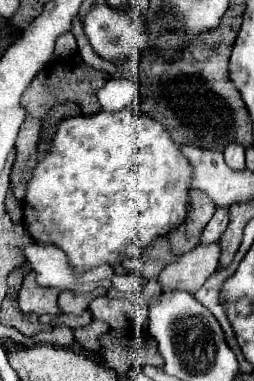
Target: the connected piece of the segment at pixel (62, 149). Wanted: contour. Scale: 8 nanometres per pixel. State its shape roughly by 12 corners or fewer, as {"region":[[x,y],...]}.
{"region":[[132,110],[60,122],[24,226],[74,272],[176,230],[192,166]]}

